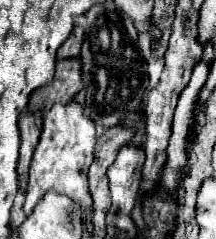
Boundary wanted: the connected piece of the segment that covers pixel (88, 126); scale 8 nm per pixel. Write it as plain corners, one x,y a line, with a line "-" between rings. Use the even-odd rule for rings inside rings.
68,102
68,104
54,104
46,114
44,114
44,126
40,134
40,142
34,150
32,164
30,164
30,174
28,174
28,188
26,188
26,202
24,202
24,212
26,216
38,200
48,192
56,190
58,194
68,196
74,204
78,204
84,212
90,210
92,198
88,192
88,178
86,172
90,168
90,162
94,158
94,122
86,114
86,108
80,106
78,102

